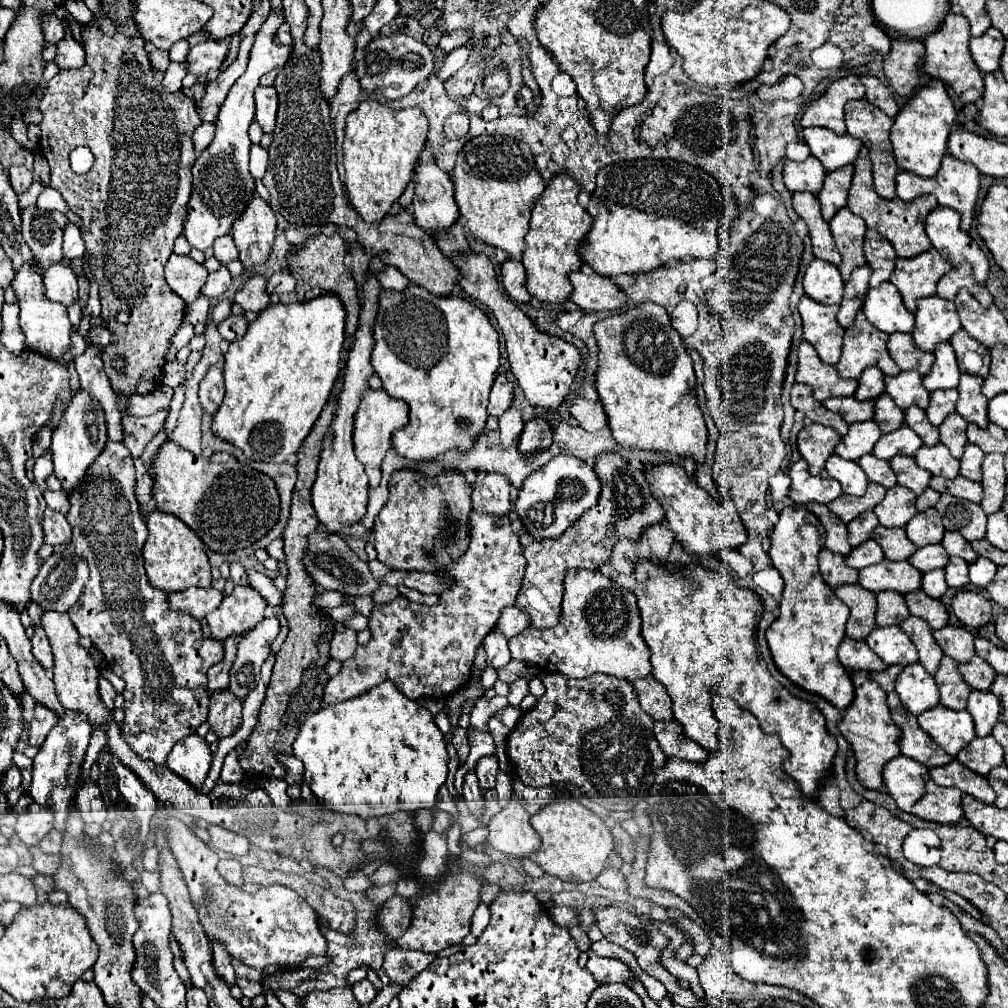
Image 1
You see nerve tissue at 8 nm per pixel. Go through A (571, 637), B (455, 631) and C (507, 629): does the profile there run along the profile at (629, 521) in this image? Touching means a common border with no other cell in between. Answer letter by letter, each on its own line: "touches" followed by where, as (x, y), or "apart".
A: touches (561, 596)
B: touches (523, 576)
C: touches (526, 612)

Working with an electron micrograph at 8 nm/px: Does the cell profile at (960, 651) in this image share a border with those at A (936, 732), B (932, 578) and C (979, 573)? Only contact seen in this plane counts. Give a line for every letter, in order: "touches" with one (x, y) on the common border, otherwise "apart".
A: apart
B: apart
C: apart

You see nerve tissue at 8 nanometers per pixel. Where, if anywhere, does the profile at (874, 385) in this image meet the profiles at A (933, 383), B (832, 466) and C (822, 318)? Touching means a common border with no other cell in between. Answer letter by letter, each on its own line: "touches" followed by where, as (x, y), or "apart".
A: apart
B: apart
C: apart

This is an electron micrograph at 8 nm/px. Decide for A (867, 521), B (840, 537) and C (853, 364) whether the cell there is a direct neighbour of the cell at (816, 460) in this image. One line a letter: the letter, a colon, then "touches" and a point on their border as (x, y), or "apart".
A: apart
B: apart
C: apart

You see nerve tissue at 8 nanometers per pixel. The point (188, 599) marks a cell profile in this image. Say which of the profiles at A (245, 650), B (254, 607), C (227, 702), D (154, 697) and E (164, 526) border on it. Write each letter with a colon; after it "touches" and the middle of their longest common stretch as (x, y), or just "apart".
A: apart
B: touches (215, 608)
C: apart
D: touches (181, 609)
E: touches (190, 586)

